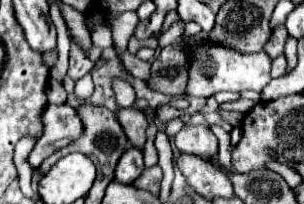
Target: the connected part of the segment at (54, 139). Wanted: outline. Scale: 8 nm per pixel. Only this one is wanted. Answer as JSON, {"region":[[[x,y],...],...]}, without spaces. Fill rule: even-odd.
{"region":[[[61,104],[61,106],[47,106],[43,114],[43,136],[35,144],[35,148],[29,154],[29,164],[33,168],[39,168],[43,160],[47,160],[51,154],[55,154],[61,146],[67,146],[69,142],[75,142],[83,134],[83,122],[75,108]]]}

